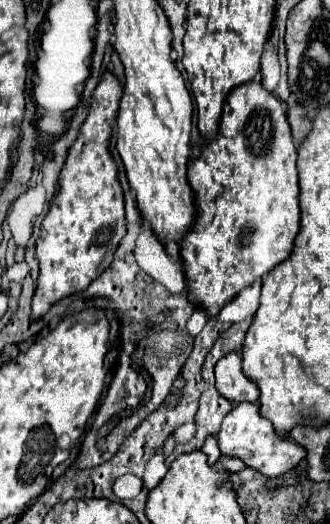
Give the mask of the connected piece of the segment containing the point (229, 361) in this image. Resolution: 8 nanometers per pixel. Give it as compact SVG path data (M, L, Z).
M229 352L217 362L215 378L217 378L217 388L221 396L225 396L227 400L233 400L233 402L259 400L259 388L241 370L241 356L237 352Z

